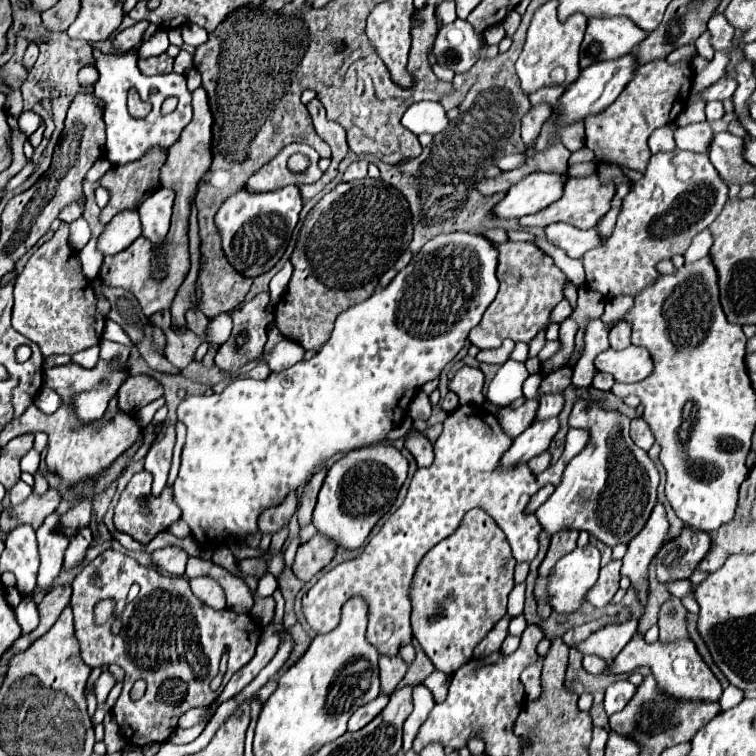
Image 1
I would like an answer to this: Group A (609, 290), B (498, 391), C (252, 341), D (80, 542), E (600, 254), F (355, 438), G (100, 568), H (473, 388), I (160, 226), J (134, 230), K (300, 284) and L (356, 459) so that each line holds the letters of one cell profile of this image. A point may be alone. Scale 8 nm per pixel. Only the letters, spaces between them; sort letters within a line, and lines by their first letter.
A E
B
C
D
F
G
H
I
J
K
L

